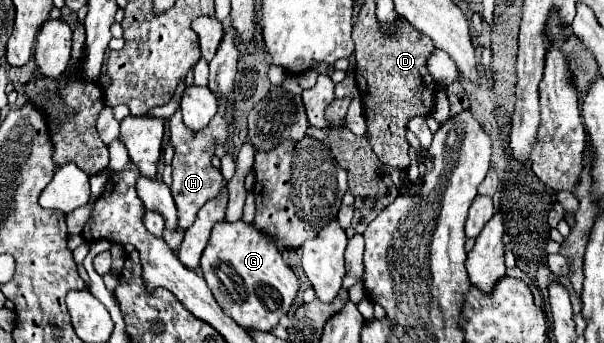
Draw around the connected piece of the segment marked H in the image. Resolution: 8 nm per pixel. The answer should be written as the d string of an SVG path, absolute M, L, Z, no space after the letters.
M219 102L219 114L213 118L213 122L209 124L209 128L205 128L203 132L191 132L185 128L183 124L182 113L180 109L175 112L169 119L170 142L175 146L175 158L173 158L173 184L171 184L171 194L175 198L177 204L177 212L179 212L179 226L185 230L189 228L195 218L199 208L215 198L223 186L223 176L217 168L211 166L211 158L213 152L219 144L225 142L227 138L227 122L223 120L223 104Z

